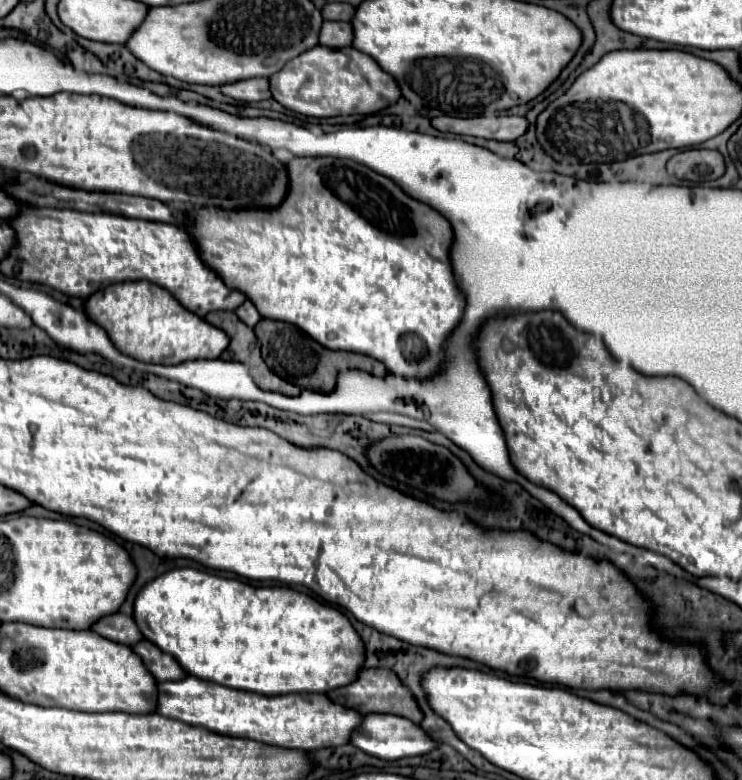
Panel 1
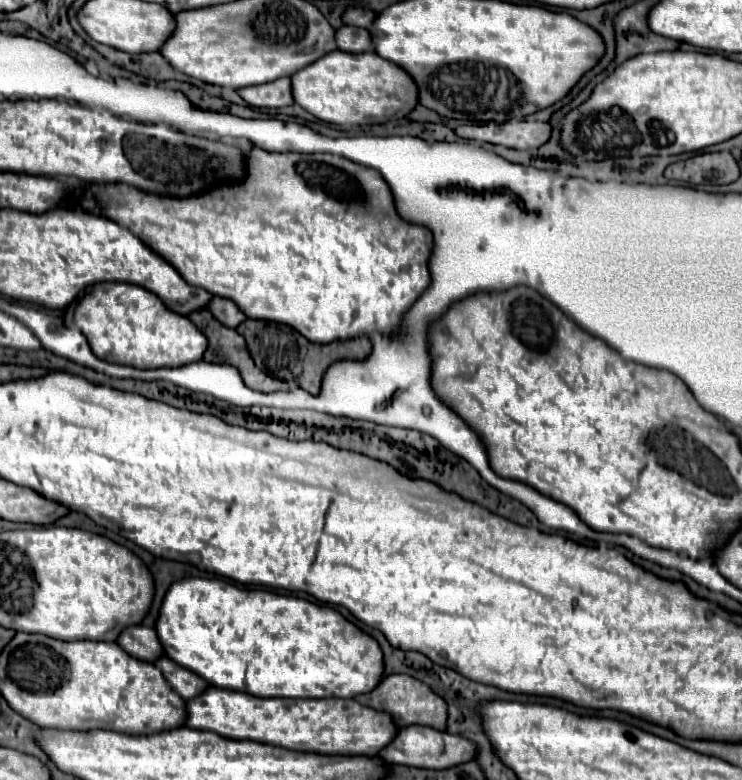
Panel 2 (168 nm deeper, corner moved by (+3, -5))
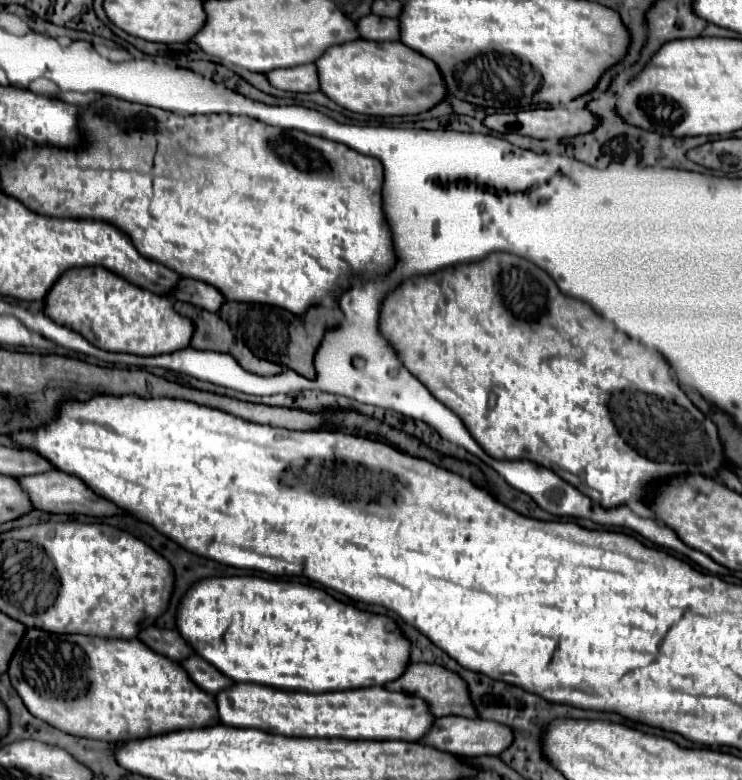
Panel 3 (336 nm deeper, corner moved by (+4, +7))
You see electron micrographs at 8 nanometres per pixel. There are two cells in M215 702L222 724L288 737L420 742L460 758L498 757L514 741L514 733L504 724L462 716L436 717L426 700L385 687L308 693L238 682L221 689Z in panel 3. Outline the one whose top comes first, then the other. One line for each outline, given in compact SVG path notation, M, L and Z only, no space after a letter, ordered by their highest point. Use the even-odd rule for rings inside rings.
M238 682L221 689L215 702L222 724L288 737L419 742L436 720L426 700L385 687L308 693Z
M462 716L436 717L433 726L426 736L419 741L428 747L438 748L438 751L449 752L457 757L475 758L480 756L500 756L514 741L514 733L510 727L494 721L480 718L464 718Z

